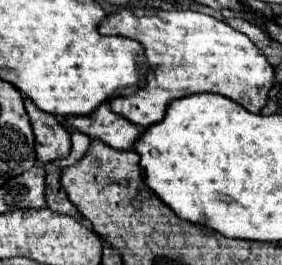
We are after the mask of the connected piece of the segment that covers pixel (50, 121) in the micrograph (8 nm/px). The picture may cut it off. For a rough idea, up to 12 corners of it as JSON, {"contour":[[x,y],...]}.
{"contour":[[26,99],[40,163],[68,157],[70,133]]}

